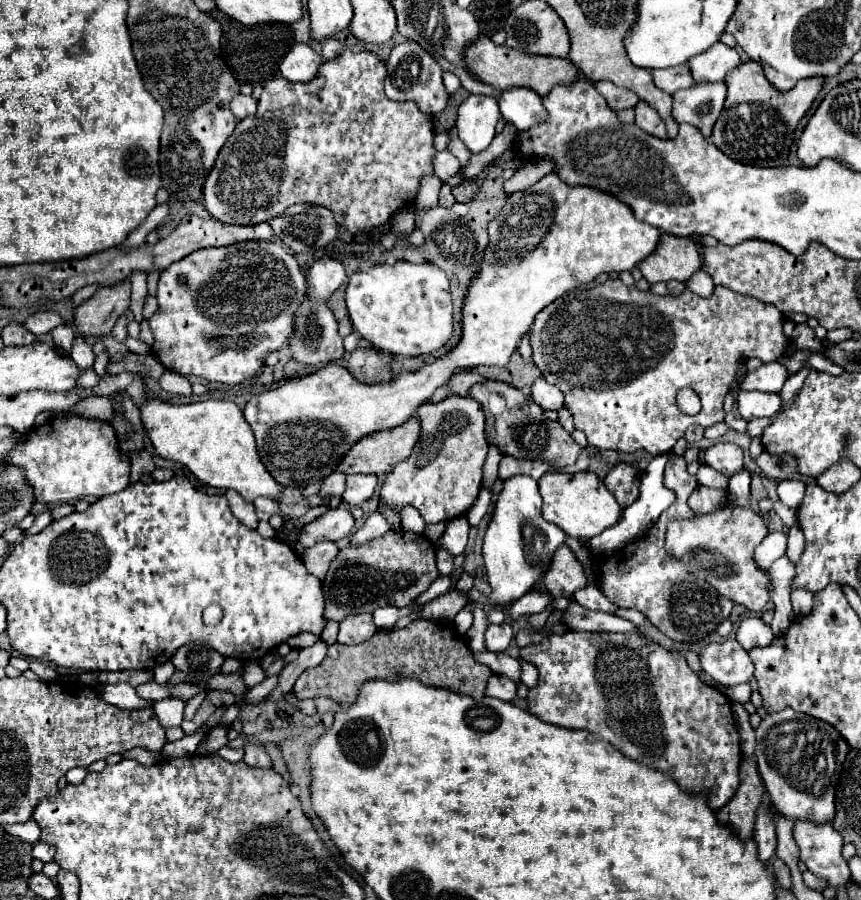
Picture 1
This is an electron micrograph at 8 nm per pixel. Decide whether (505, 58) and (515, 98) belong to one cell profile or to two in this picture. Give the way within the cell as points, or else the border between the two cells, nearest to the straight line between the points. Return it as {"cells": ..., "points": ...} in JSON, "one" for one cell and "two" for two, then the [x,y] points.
{"cells":"two","points":[[499,94],[501,92],[513,89],[514,87],[527,87],[528,89],[535,91],[538,95],[540,95],[540,97],[543,97]]}

